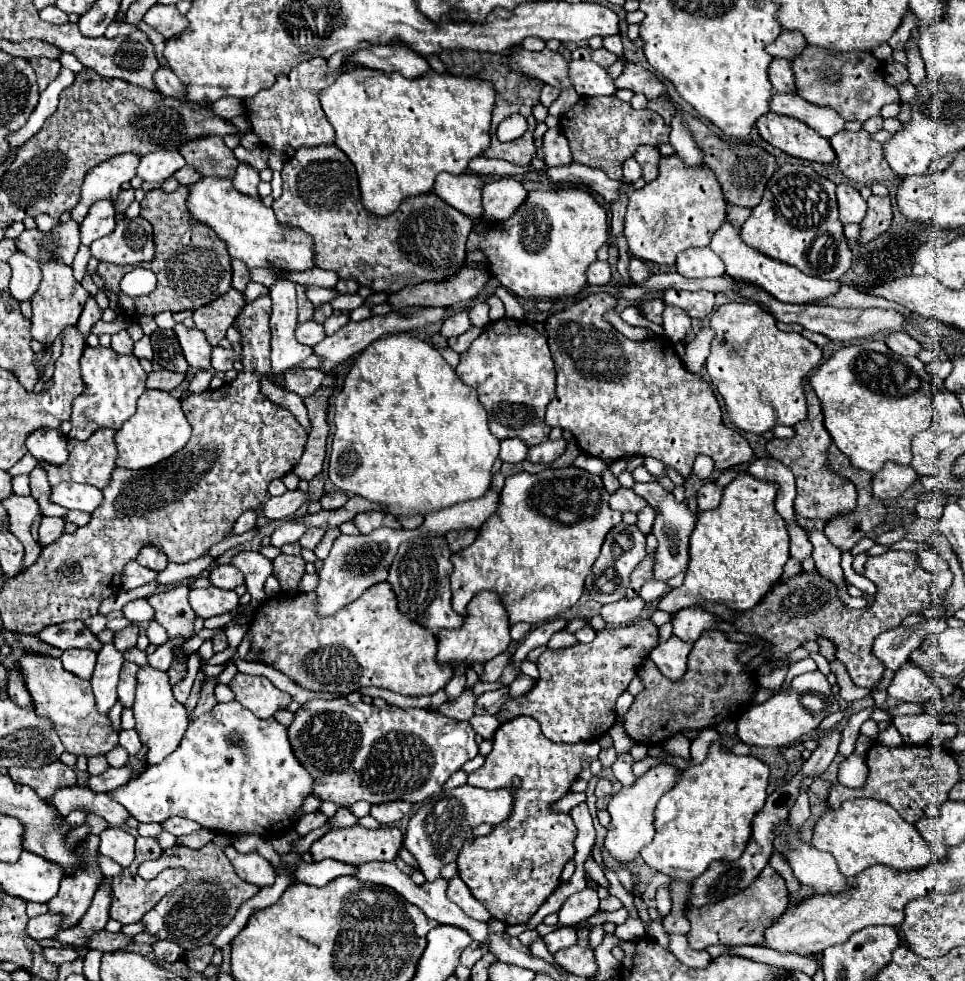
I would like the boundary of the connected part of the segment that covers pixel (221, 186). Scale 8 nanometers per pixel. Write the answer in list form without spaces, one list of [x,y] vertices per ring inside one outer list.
[[[204,176],[188,186],[188,208],[192,218],[208,224],[226,244],[232,258],[242,260],[246,266],[262,268],[268,262],[282,270],[308,270],[312,262],[312,238],[302,230],[290,230],[276,222],[272,208],[266,208],[260,198],[250,198],[234,190],[232,180]]]

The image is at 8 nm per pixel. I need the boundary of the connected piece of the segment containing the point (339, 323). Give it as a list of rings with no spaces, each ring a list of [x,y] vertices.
[[[330,316],[326,322],[323,323],[327,336],[330,336],[339,328],[346,325],[350,321],[349,316]]]

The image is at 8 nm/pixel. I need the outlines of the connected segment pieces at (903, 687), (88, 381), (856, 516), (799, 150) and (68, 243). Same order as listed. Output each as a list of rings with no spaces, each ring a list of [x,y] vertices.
[[[906,662],[896,670],[888,696],[902,702],[928,704],[932,700],[940,700],[940,688],[916,664]]]
[[[86,346],[84,354],[80,358],[82,366],[82,380],[86,384],[86,390],[72,402],[72,430],[68,432],[70,438],[76,440],[88,440],[92,432],[98,428],[114,428],[120,430],[122,424],[136,412],[136,400],[146,390],[146,372],[138,364],[136,356],[122,356],[114,352],[112,348],[104,346]]]
[[[832,444],[830,446],[830,464],[834,466],[834,472],[842,474],[844,478],[848,478],[854,486],[856,486],[856,492],[858,492],[858,504],[854,508],[854,512],[850,512],[848,516],[842,516],[842,518],[834,518],[832,522],[826,524],[824,528],[824,534],[828,536],[828,540],[838,546],[842,552],[848,552],[860,538],[866,536],[866,532],[870,532],[874,526],[878,526],[880,522],[884,522],[884,516],[886,516],[886,508],[880,500],[872,498],[870,494],[870,480],[872,480],[872,474],[866,472],[866,470],[858,470],[854,466],[850,466],[850,460]]]
[[[768,112],[758,118],[756,128],[768,144],[794,158],[814,162],[832,162],[836,158],[830,142],[826,138],[820,138],[812,128],[806,128],[804,122],[798,122],[796,118]]]
[[[70,220],[70,222],[60,222],[56,228],[50,232],[40,232],[36,230],[24,230],[16,238],[16,246],[26,252],[30,258],[40,260],[40,258],[62,258],[66,264],[72,264],[78,246],[80,246],[80,224]]]

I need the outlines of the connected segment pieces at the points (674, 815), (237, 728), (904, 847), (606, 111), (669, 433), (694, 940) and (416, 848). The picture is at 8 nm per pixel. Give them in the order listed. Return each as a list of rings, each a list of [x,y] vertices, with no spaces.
[[[720,742],[710,744],[706,760],[688,770],[682,770],[674,788],[666,792],[656,804],[656,820],[654,820],[656,836],[640,852],[640,856],[650,868],[686,882],[704,874],[712,864],[712,860],[736,860],[750,838],[750,824],[754,814],[764,806],[764,800],[768,796],[766,794],[768,784],[770,784],[768,764],[764,764],[754,756],[736,756],[730,750],[722,750]]]
[[[228,702],[216,704],[212,712],[204,714],[196,722],[190,722],[178,750],[174,750],[174,754],[170,754],[164,762],[148,766],[144,774],[120,788],[108,790],[106,796],[130,810],[138,822],[164,822],[172,816],[180,816],[200,822],[208,830],[264,836],[288,828],[300,818],[298,808],[312,792],[312,782],[314,780],[290,748],[286,726],[278,724],[274,718],[256,718],[242,704]]]
[[[870,798],[842,802],[838,810],[828,808],[816,820],[810,844],[818,850],[830,852],[836,858],[840,872],[850,882],[858,872],[866,870],[872,864],[886,864],[896,870],[916,870],[934,860],[930,844],[916,830],[914,824],[908,824],[900,814],[890,808],[890,804]]]
[[[596,96],[580,98],[562,118],[562,134],[566,134],[572,150],[574,162],[606,170],[608,178],[622,180],[622,164],[632,158],[636,148],[642,144],[666,144],[670,126],[652,110],[634,110],[630,104],[618,100],[616,96]]]
[[[596,292],[562,312],[552,314],[544,322],[548,346],[556,362],[558,374],[556,398],[548,404],[546,424],[550,428],[562,428],[572,432],[584,454],[602,460],[620,460],[626,456],[652,456],[664,462],[668,468],[674,468],[682,478],[690,478],[692,464],[700,454],[710,456],[718,470],[728,470],[750,462],[754,458],[754,450],[750,448],[744,436],[724,426],[720,404],[714,392],[710,392],[710,386],[696,374],[690,374],[684,368],[682,360],[676,356],[674,346],[670,342],[658,340],[660,336],[642,342],[632,342],[624,338],[610,322],[604,320],[604,312],[614,308],[616,296],[608,292]]]
[[[766,866],[748,888],[744,888],[716,904],[702,906],[702,908],[694,908],[694,906],[686,904],[684,914],[692,924],[686,938],[690,942],[690,948],[694,948],[694,950],[704,950],[714,944],[758,946],[758,944],[762,944],[766,926],[774,926],[774,922],[778,920],[778,914],[784,914],[786,908],[788,908],[786,882],[772,866]]]
[[[464,784],[454,790],[438,792],[422,802],[422,806],[414,812],[414,816],[408,822],[406,836],[404,836],[404,848],[414,856],[418,870],[426,876],[426,880],[434,880],[440,876],[442,868],[456,860],[462,844],[472,838],[472,830],[482,824],[498,824],[512,814],[514,808],[514,796],[512,788],[498,788],[498,790],[484,790],[474,788],[470,784]]]

